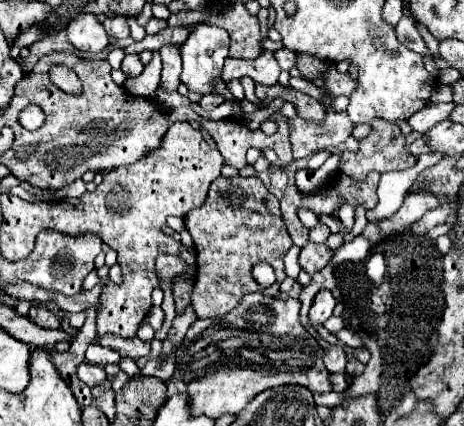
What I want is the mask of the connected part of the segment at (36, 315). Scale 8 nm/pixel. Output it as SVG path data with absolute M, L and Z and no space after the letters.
M42 305L30 307L28 319L32 319L32 323L36 323L36 325L40 325L44 329L50 329L52 325L58 325L58 317L54 313L50 313L48 309L44 309Z

